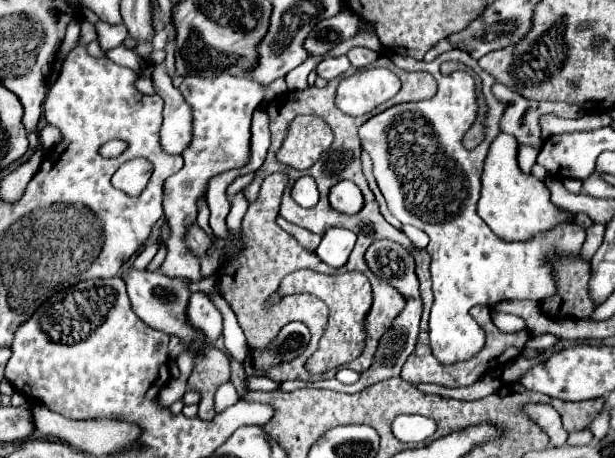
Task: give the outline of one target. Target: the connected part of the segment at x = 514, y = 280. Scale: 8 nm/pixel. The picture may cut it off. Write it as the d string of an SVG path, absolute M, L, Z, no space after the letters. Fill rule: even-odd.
M451 49L431 63L403 55L393 55L391 59L405 71L433 73L439 83L437 95L419 103L395 105L371 117L359 127L359 137L363 149L373 159L373 173L389 211L403 225L413 225L431 239L427 245L435 295L429 317L431 349L441 363L457 363L471 359L485 343L485 331L471 318L469 309L473 305L491 305L503 299L545 301L553 297L557 293L553 257L577 255L585 241L585 229L577 223L565 223L527 243L507 243L495 237L487 223L477 215L483 161L491 141L501 133L499 121L505 111L505 105L495 99L491 91L495 79L463 49ZM443 61L463 61L483 81L483 95L489 105L487 135L473 151L467 151L461 139L477 119L475 81L465 71L441 75L439 65Z

